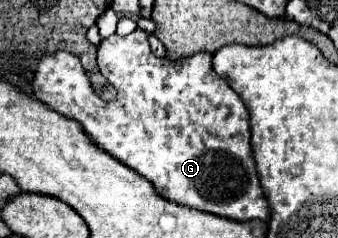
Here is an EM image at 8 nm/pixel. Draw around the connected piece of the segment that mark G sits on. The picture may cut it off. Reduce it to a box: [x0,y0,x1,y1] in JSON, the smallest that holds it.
[32,29,268,221]

